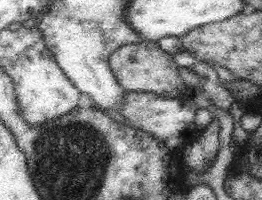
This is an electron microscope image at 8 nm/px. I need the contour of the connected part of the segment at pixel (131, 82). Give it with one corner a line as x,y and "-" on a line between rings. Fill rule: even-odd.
138,42
138,44
124,44
118,50
114,50
108,56
110,70
114,72
114,78
118,80
118,86
124,92
136,92
136,94
154,94
162,98
188,98
192,90
188,90
186,84
178,78
178,66
174,64
172,56
158,48
156,42

